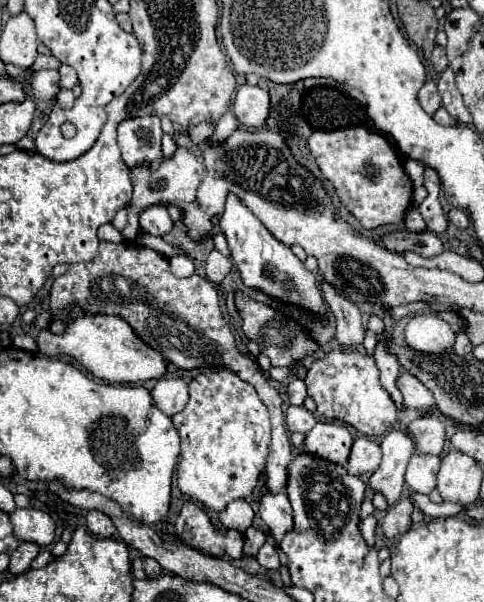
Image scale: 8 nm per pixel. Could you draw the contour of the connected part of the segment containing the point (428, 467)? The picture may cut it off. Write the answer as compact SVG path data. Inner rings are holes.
M415 453L409 461L409 465L407 465L405 485L411 491L429 495L435 489L435 477L437 477L439 465L441 465L439 455L419 455L419 453Z

